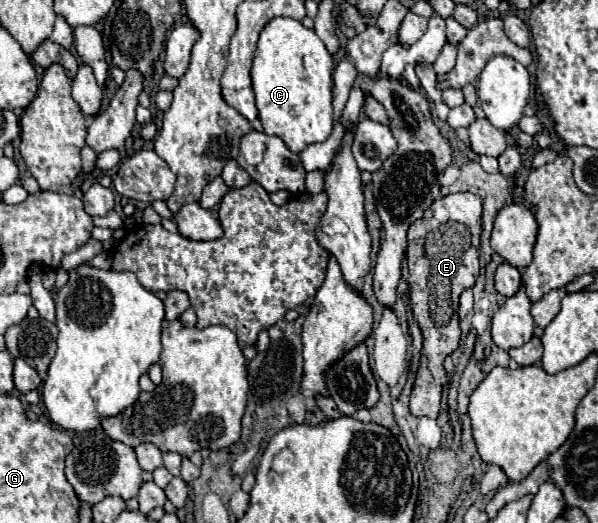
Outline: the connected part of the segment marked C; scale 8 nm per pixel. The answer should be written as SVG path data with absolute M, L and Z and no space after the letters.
M272 18L260 32L258 50L252 66L252 86L256 94L258 118L264 126L264 132L282 138L286 146L296 154L300 154L310 144L324 142L332 132L332 72L332 56L328 54L326 46L314 30L304 28L298 20L292 18Z

